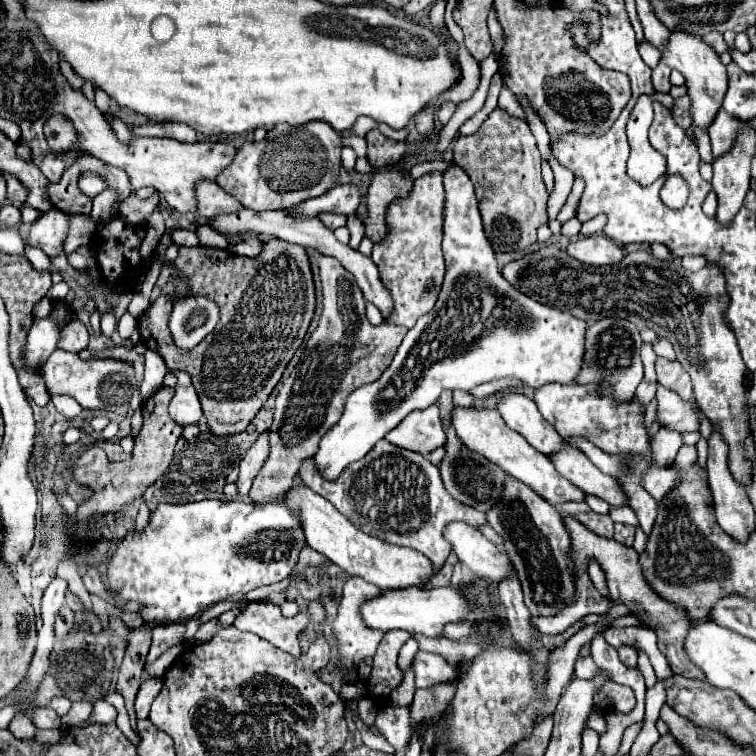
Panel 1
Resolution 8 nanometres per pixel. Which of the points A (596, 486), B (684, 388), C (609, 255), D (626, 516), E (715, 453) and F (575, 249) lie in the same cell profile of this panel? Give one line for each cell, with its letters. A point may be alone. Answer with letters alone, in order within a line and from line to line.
A
B
C F
D
E

